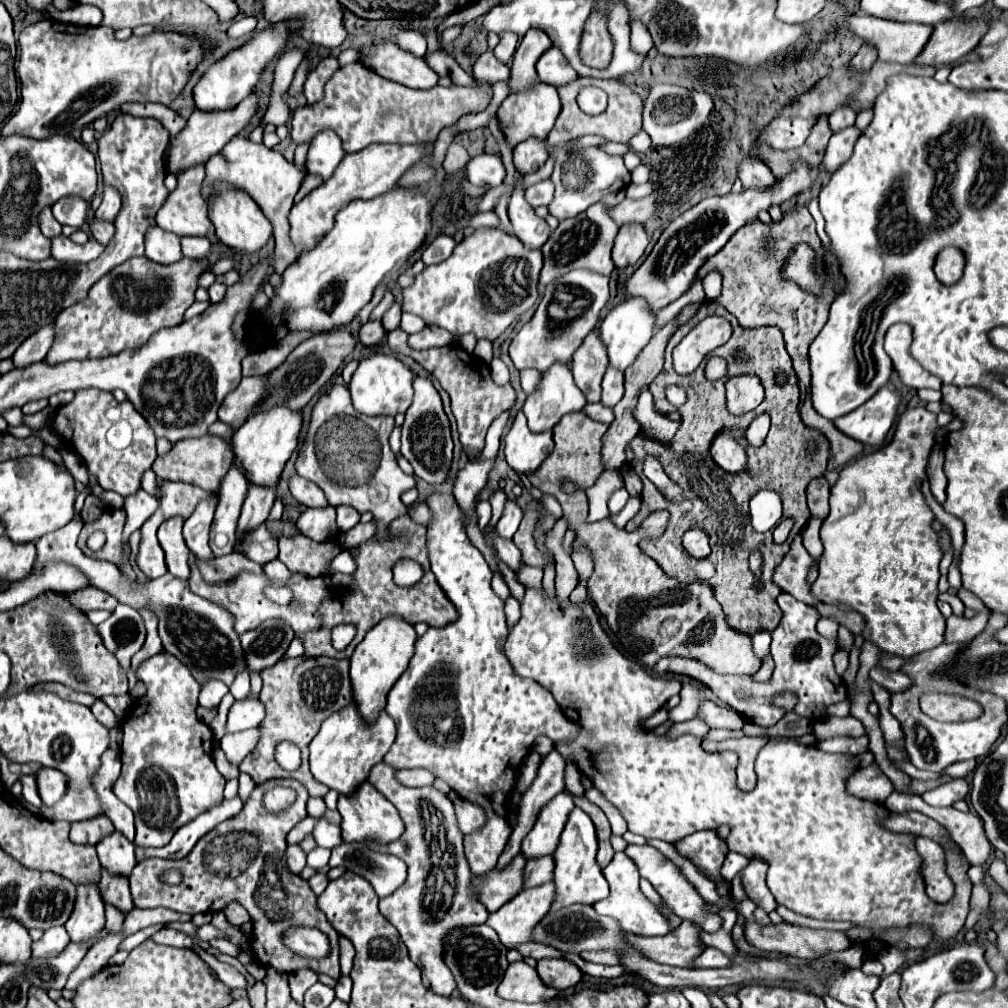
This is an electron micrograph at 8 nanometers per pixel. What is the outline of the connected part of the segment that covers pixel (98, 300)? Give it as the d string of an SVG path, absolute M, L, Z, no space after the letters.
M133 257L121 263L91 287L87 299L59 313L55 319L55 341L45 361L57 365L71 359L103 359L147 343L147 339L163 327L179 325L187 307L195 303L199 275L205 273L207 267L209 259L187 257L173 265L161 265L147 257Z

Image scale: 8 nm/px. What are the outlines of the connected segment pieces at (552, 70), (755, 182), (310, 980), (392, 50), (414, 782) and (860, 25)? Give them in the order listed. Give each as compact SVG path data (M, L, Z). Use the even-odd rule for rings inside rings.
M551 47L549 51L541 55L537 63L537 73L539 73L541 83L553 85L553 87L561 87L579 79L577 71L567 63L565 55L557 47Z
M747 157L741 167L739 167L739 179L742 182L743 189L769 189L775 185L777 177L771 173L771 169L761 163L761 161L753 161L751 157Z
M299 969L289 975L289 985L291 985L291 995L293 999L303 1005L303 995L305 991L317 981L317 975L311 969Z
M393 43L365 47L359 55L359 61L385 79L397 81L411 89L431 89L439 81L439 75L423 57L415 57Z
M403 769L397 773L399 781L405 783L407 787L423 787L423 785L433 785L435 775L427 769Z
M853 15L849 29L879 51L879 59L911 65L927 45L933 27L923 23L899 23L869 15Z

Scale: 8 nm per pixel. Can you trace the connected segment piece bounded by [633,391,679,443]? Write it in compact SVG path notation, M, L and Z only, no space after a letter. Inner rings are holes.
M643 391L639 395L633 417L641 425L641 433L645 433L649 439L655 439L659 443L671 443L673 435L679 429L679 421L665 419L665 415L653 409L653 397L649 391Z

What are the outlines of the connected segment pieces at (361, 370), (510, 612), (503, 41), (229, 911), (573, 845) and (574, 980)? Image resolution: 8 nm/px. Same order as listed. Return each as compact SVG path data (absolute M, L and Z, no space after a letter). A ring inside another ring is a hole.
M373 353L361 359L359 367L355 369L349 391L353 399L353 407L363 415L397 415L407 411L413 399L413 373L393 355Z
M509 597L507 603L505 603L505 617L507 617L507 627L509 627L509 629L511 629L511 627L519 621L519 617L521 617L519 603L517 603L513 597Z
M511 31L499 33L499 45L495 47L495 55L497 55L503 63L509 63L509 61L513 59L517 41L519 41L519 37L517 37L515 33L511 33Z
M229 903L229 905L223 909L223 913L225 913L225 917L227 917L227 921L229 921L231 925L243 925L243 923L251 921L249 913L247 913L243 907L239 907L239 903Z
M573 809L567 821L567 827L563 831L563 839L553 855L555 869L553 869L553 885L555 885L555 899L551 903L551 913L559 911L563 907L583 903L583 905L595 905L597 901L605 899L609 895L607 881L601 875L601 867L595 861L597 855L597 835L595 825L589 819L587 813L581 809Z
M541 959L537 961L537 973L543 983L557 991L575 987L583 977L579 967L567 959Z

